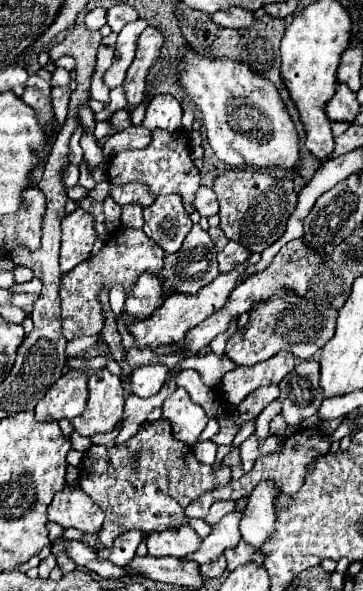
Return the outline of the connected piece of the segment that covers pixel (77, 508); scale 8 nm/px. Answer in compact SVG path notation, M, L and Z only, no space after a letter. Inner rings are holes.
M68 485L62 493L54 495L48 509L48 519L62 527L74 527L82 533L98 533L104 513L86 493L82 493L78 485Z

